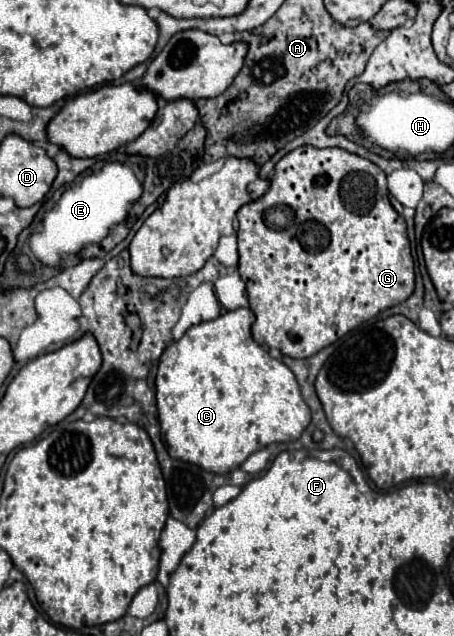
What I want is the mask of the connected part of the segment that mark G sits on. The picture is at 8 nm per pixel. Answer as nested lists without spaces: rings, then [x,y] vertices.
[[[303,145],[285,155],[277,167],[275,167],[275,177],[271,181],[271,189],[241,207],[237,213],[239,229],[237,229],[237,241],[239,241],[239,275],[247,285],[247,295],[251,303],[251,311],[255,313],[255,323],[253,323],[253,339],[263,345],[263,347],[275,347],[283,355],[295,357],[295,359],[305,359],[327,345],[335,343],[343,335],[347,335],[351,329],[359,327],[367,319],[375,317],[379,311],[393,307],[397,303],[403,303],[405,299],[411,297],[415,289],[415,273],[413,273],[413,257],[411,257],[411,247],[409,247],[409,237],[405,229],[405,219],[391,207],[389,195],[387,195],[387,175],[383,169],[379,169],[375,163],[369,159],[363,159],[359,155],[353,155],[345,149],[339,147],[327,147],[327,149],[317,149],[313,145]]]

